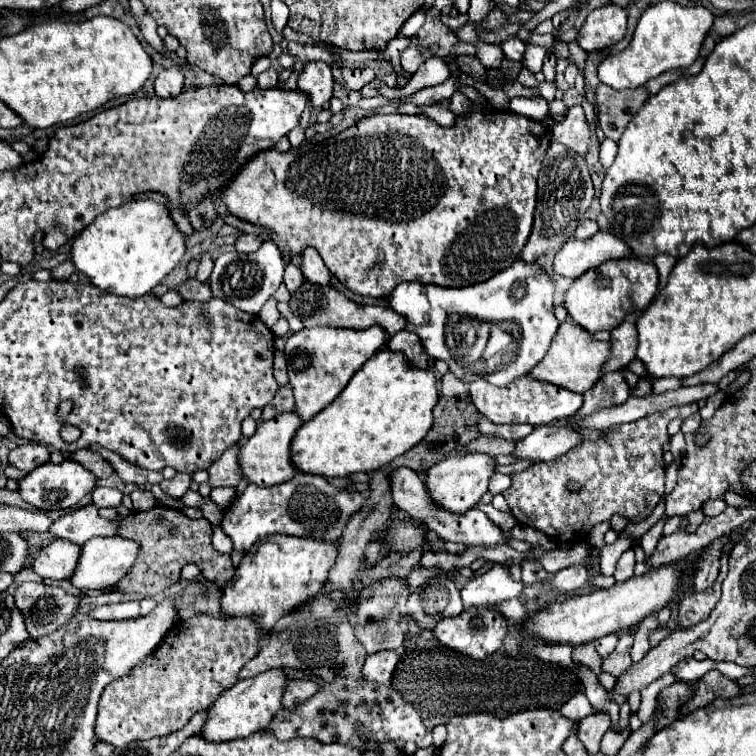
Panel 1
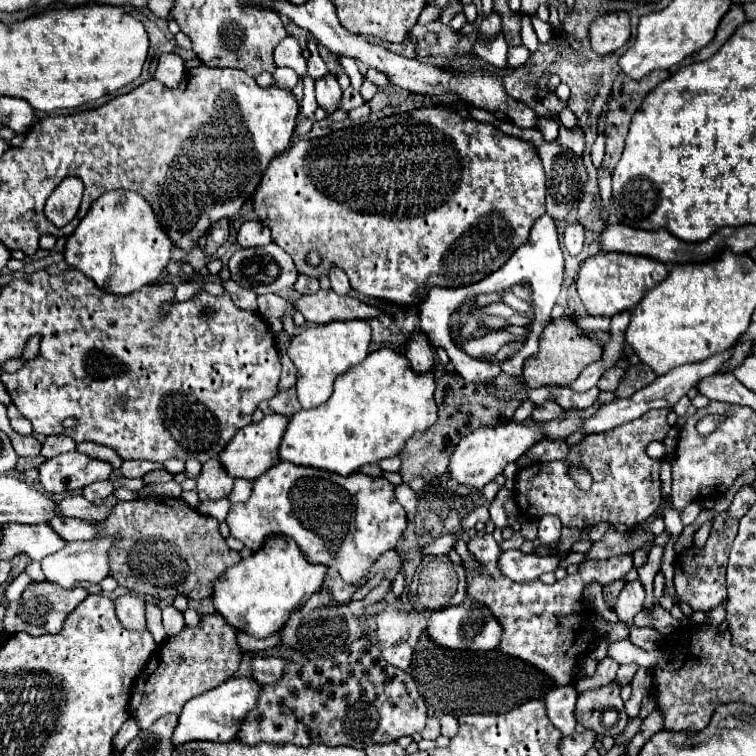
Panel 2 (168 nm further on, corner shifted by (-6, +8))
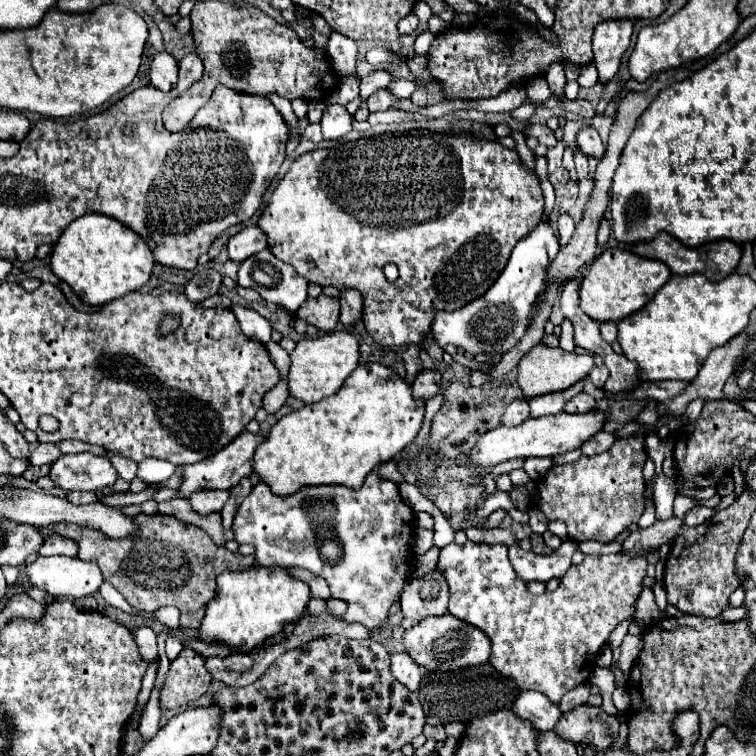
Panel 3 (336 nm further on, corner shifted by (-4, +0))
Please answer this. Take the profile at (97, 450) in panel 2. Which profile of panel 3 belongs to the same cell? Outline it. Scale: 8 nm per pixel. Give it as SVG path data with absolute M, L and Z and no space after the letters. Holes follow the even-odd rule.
M61 440L61 442L57 442L57 448L63 454L67 454L67 452L93 452L93 454L105 456L105 450L101 446L93 446L93 444L81 442L81 440Z

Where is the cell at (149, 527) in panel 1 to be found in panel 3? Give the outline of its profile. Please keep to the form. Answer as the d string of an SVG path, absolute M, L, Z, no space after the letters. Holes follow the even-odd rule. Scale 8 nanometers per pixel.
M139 514L137 524L141 524L141 532L137 532L137 536L127 536L125 540L109 540L97 530L63 522L37 528L37 532L41 536L59 534L75 540L79 546L77 558L99 564L103 578L111 582L133 608L147 612L155 612L161 606L175 606L181 612L199 610L213 598L217 574L225 570L245 570L255 562L255 556L229 552L227 548L213 544L201 528L173 516Z

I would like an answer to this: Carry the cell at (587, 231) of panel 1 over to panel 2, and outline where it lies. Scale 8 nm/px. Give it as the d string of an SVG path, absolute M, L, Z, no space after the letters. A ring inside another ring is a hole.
M578 222L569 224L563 232L563 244L569 254L579 254L583 248L583 238L585 238L585 228Z

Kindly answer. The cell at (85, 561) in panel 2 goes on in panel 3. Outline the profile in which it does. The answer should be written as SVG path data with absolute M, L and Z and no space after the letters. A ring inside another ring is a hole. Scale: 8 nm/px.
M37 556L25 566L33 586L53 598L85 598L99 590L103 576L97 564L69 556Z

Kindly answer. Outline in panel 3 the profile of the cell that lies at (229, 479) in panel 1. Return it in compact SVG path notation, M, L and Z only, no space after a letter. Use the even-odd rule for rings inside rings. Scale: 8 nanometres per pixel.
M201 490L191 496L191 506L199 514L221 512L223 504L229 500L229 490Z

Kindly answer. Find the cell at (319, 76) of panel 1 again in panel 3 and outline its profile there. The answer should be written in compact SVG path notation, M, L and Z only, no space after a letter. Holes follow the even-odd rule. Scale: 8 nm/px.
M343 106L325 108L323 120L321 120L321 128L323 128L325 140L343 138L347 132L351 132L351 122L353 122L353 118L347 112L347 108L343 108Z

